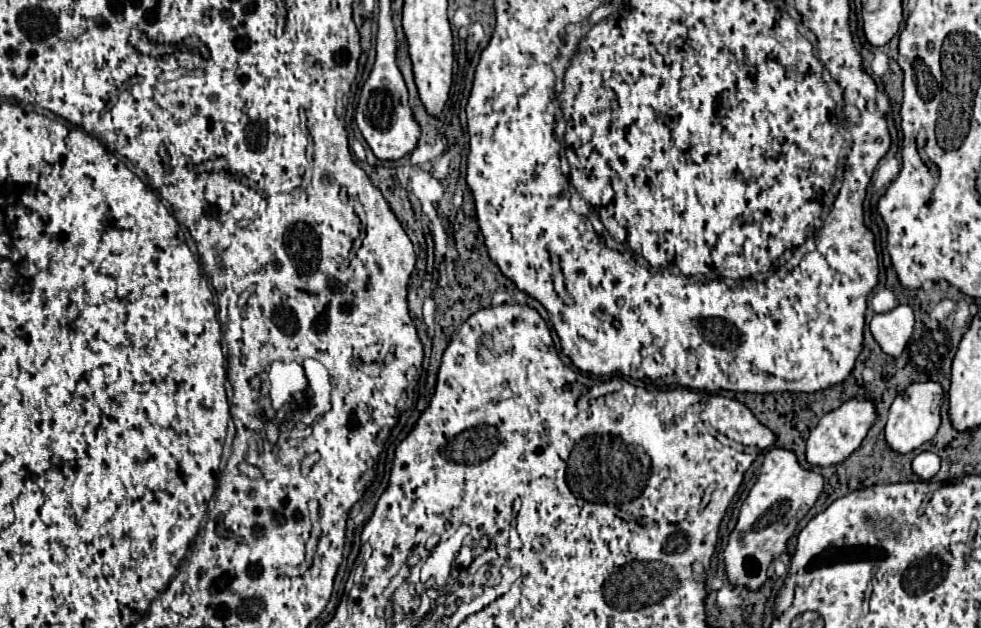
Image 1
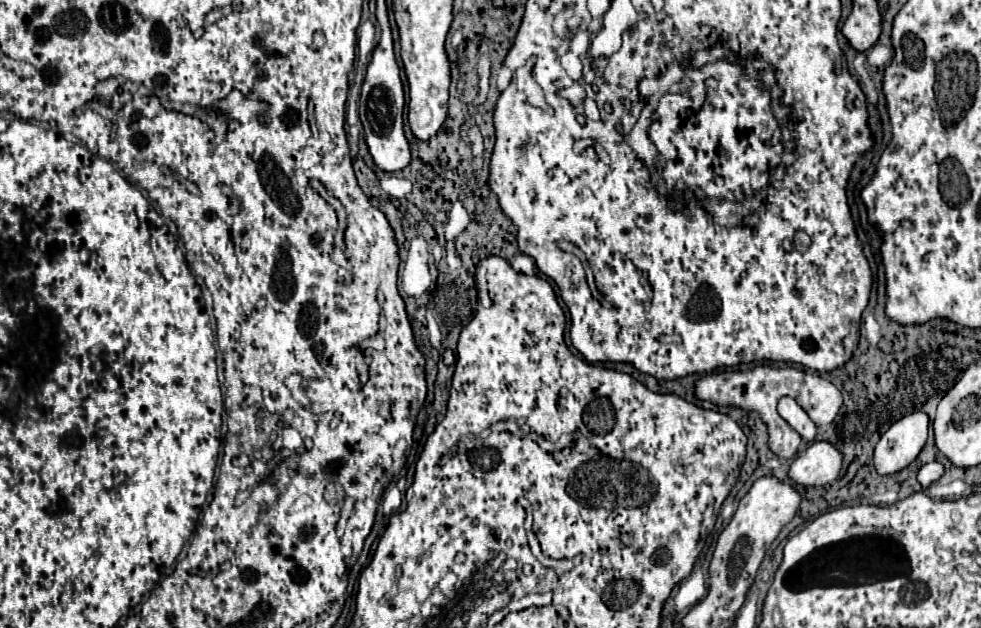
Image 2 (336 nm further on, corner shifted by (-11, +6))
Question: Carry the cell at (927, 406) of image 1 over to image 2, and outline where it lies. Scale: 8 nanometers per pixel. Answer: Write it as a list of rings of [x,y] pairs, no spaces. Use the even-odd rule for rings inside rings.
[[[916,411],[896,421],[874,449],[874,469],[878,475],[894,475],[906,469],[922,451],[928,439],[930,419]]]

